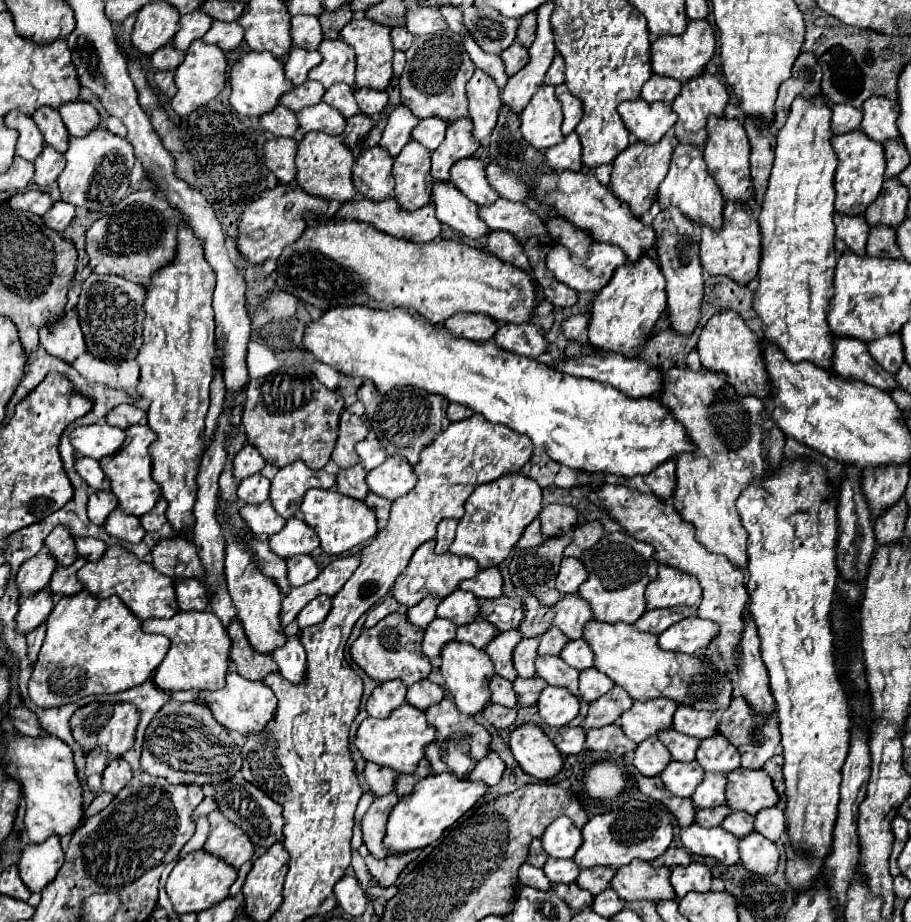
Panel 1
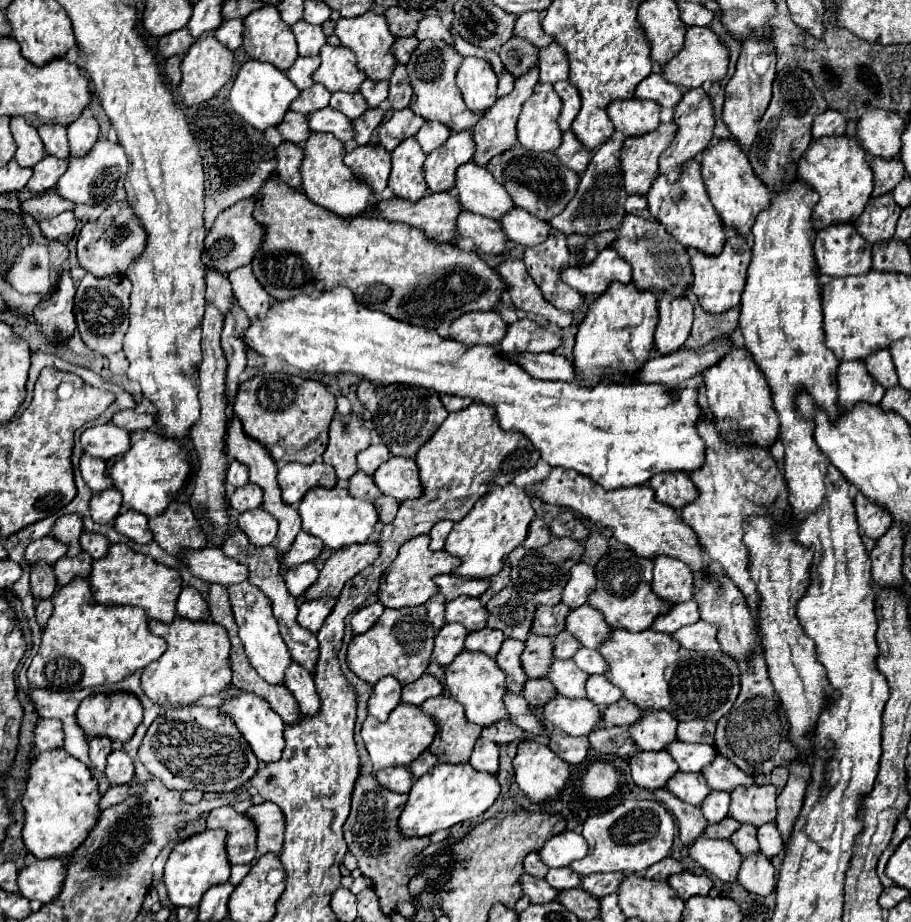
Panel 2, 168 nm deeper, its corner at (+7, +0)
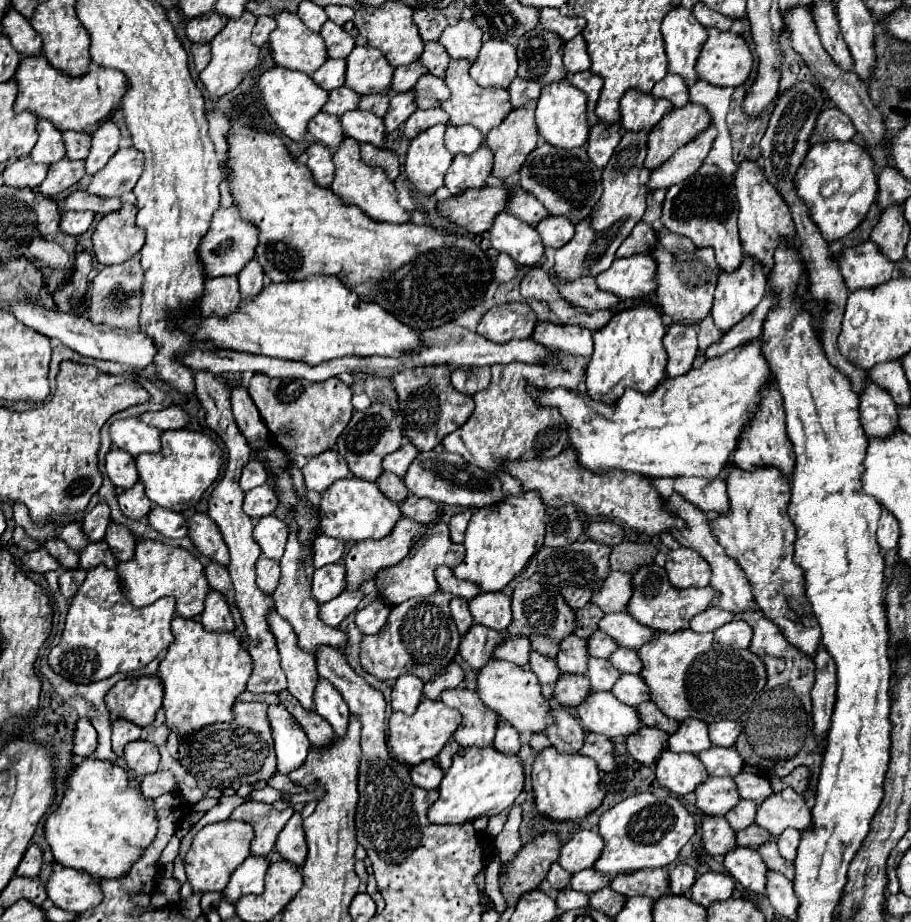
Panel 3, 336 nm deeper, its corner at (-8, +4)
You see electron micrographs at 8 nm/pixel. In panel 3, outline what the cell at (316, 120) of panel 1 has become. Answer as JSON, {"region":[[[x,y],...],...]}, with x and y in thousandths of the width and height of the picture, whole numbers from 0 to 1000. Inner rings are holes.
{"region":[[[381,120],[381,125],[374,125],[377,142],[381,149],[394,153],[394,155],[407,155],[412,159],[423,157],[423,136],[420,129],[409,125],[407,120]]]}

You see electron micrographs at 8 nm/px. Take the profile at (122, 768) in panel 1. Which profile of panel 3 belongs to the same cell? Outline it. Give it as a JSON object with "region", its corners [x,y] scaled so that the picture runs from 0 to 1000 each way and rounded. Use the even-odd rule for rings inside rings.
{"region":[[[157,802],[139,806],[135,823],[148,836],[150,843],[170,838],[172,832],[175,832],[175,815],[172,815],[172,810],[166,804],[157,804]]]}

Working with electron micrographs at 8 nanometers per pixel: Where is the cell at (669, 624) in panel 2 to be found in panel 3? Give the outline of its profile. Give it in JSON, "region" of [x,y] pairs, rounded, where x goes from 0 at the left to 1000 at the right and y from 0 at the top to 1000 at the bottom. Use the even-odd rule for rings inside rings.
{"region":[[[780,658],[772,665],[767,665],[767,669],[763,667],[763,671],[759,671],[759,682],[769,687],[769,684],[785,684],[796,676],[805,674],[805,665],[789,661],[789,658]]]}

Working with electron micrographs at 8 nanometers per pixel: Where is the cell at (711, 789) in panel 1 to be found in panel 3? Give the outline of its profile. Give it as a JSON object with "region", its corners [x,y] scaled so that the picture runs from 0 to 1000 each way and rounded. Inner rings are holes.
{"region":[[[813,867],[811,875],[802,877],[802,882],[798,882],[798,890],[807,901],[816,901],[822,895],[829,893],[829,882],[831,882],[831,871],[824,871],[820,867]]]}

